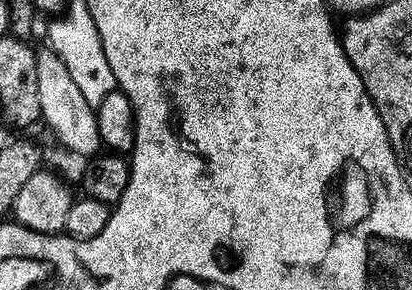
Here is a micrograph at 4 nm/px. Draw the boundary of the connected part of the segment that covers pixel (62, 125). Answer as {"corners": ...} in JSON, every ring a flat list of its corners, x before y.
{"corners":[[51,50,45,52,38,57,42,120,54,131,68,151,75,152,78,156,86,156,85,158,97,157,104,148,97,125,97,111,88,104,79,87,72,82,68,67,58,59,58,54]]}

